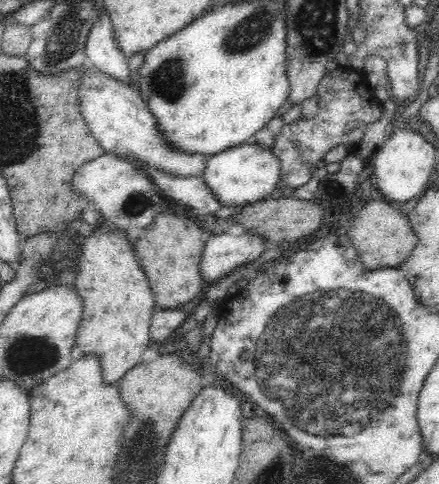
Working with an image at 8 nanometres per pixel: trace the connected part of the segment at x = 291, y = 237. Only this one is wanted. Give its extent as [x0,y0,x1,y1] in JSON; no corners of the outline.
[234,196,324,246]

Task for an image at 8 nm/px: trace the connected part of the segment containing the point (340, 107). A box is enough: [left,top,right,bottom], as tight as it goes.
[272,66,382,189]

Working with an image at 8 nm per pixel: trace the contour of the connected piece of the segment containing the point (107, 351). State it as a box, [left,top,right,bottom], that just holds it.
[74,208,156,384]

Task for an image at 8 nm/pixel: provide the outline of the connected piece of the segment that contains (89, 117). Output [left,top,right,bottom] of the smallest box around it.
[79,70,208,178]

